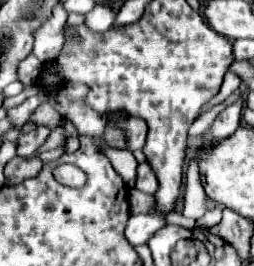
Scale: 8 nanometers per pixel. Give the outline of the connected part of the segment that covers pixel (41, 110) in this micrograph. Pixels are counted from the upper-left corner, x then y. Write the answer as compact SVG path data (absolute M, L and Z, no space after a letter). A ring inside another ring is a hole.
M40 104L30 120L36 122L36 124L40 124L40 126L46 126L46 128L54 130L56 124L62 120L62 116L50 104Z

